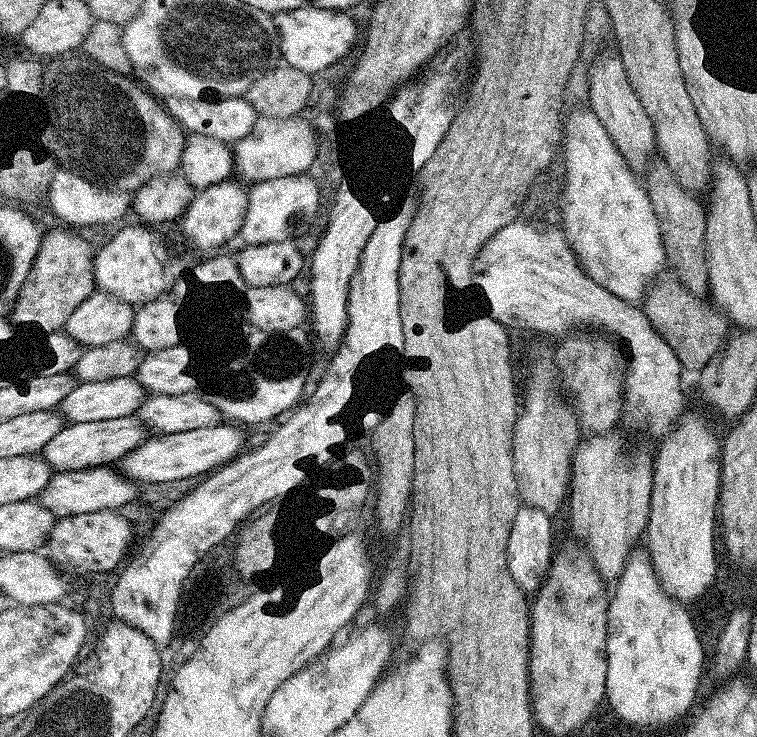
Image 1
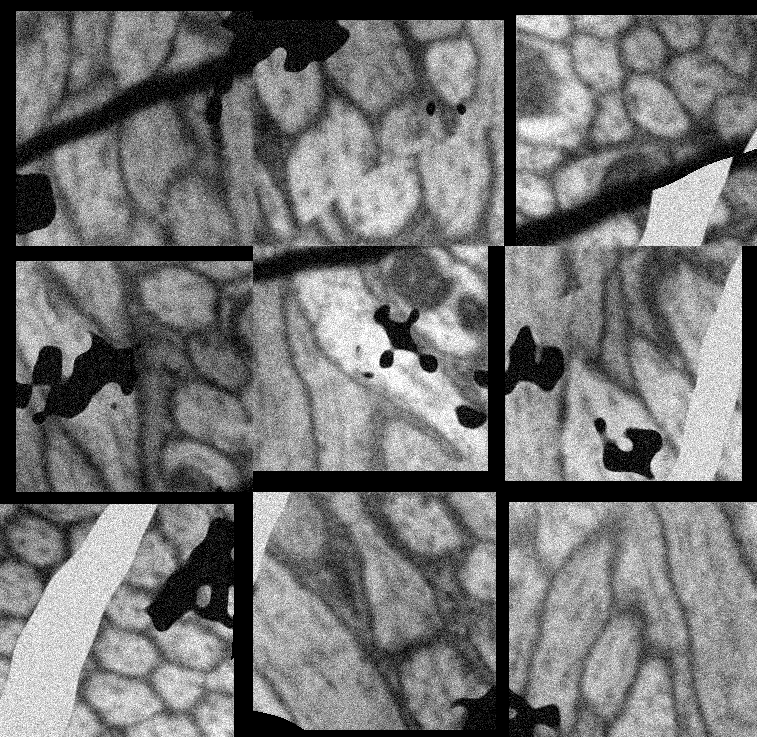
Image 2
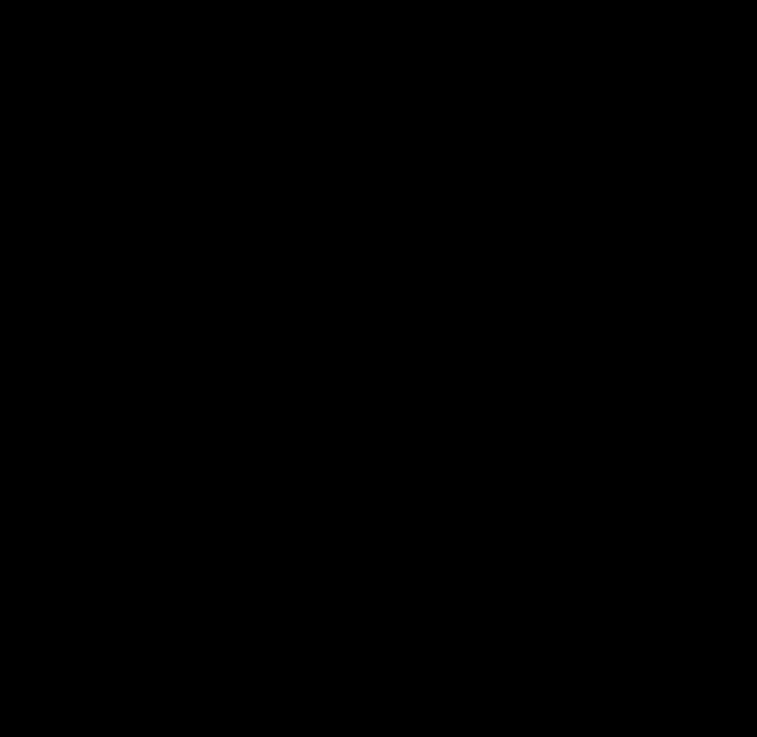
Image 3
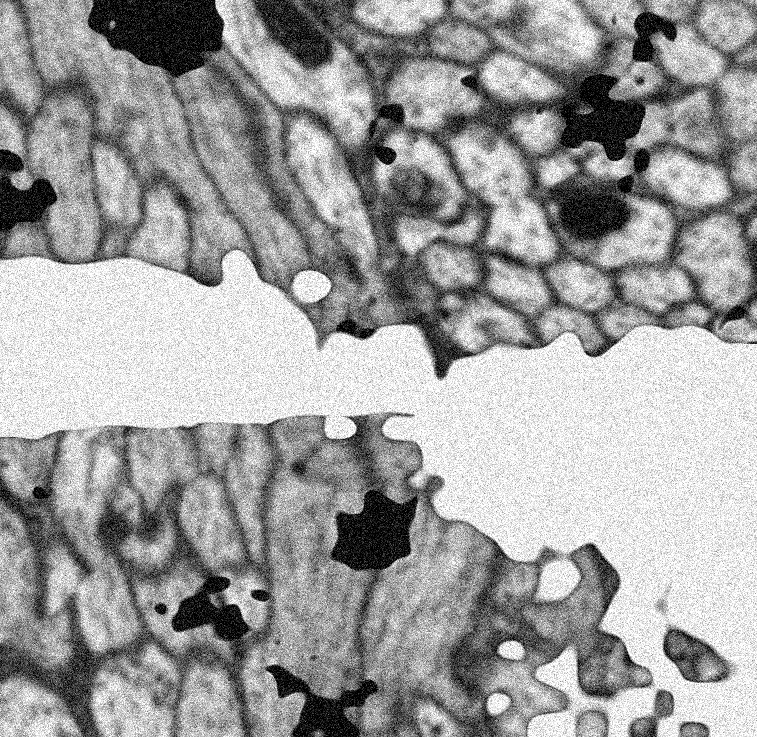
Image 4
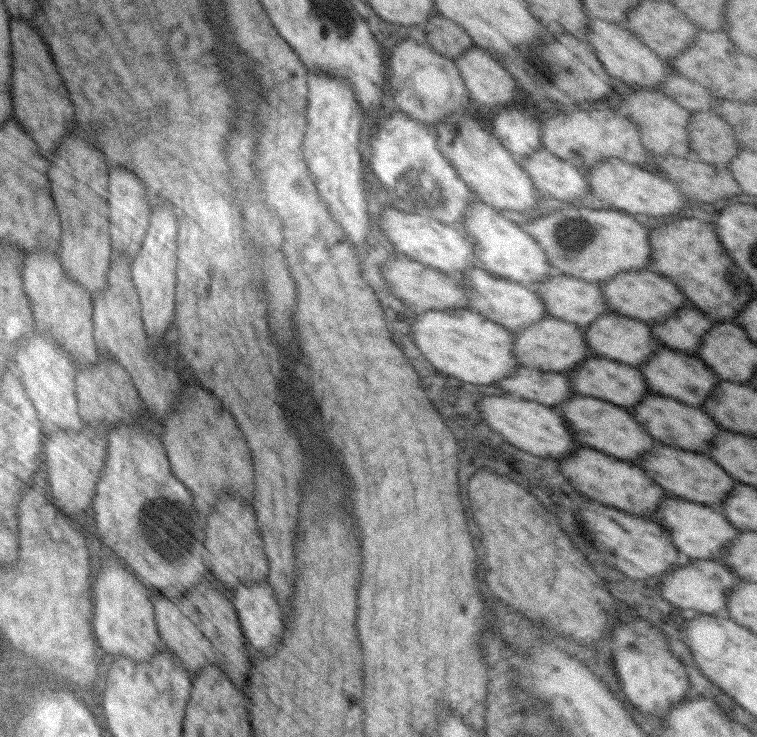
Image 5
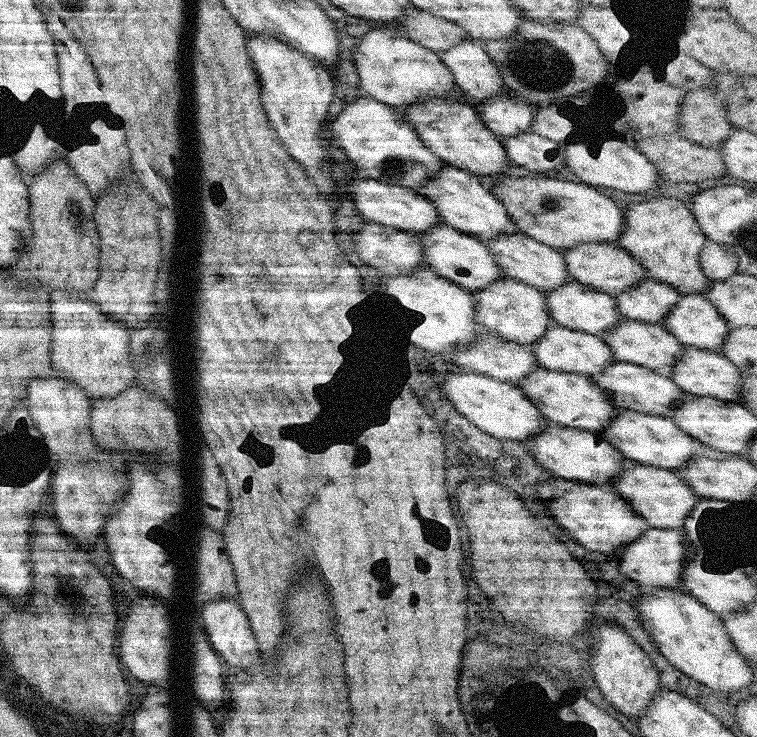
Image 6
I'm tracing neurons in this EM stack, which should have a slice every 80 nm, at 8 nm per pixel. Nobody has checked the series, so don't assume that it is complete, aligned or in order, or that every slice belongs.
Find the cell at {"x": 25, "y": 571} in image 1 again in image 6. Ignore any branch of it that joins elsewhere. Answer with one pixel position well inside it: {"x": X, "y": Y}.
{"x": 655, "y": 559}

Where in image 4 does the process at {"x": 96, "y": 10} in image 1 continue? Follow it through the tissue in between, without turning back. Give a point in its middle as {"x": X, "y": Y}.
{"x": 617, "y": 11}

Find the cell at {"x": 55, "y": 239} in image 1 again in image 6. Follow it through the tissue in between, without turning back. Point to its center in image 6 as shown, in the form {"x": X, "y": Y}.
{"x": 662, "y": 234}

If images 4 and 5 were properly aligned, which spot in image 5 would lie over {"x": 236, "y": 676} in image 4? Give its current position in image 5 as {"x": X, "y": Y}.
{"x": 243, "y": 673}

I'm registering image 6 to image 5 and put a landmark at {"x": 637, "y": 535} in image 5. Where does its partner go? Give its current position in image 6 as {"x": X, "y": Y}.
{"x": 611, "y": 510}

